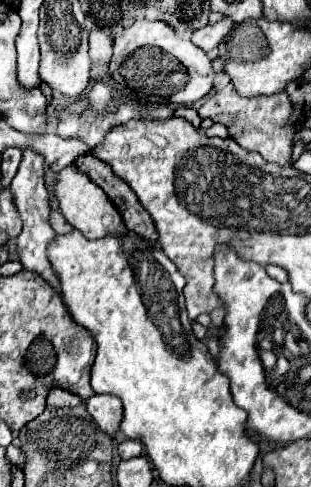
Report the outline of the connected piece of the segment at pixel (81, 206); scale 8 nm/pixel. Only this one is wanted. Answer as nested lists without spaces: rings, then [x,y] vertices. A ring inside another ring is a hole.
[[[69,164],[69,166],[65,166],[63,170],[57,172],[57,178],[55,178],[55,184],[53,184],[53,192],[55,192],[59,210],[65,216],[65,220],[73,228],[83,232],[85,238],[97,238],[97,236],[105,236],[105,234],[111,234],[111,232],[121,232],[119,226],[123,226],[123,220],[121,220],[117,208],[113,206],[113,202],[75,164]]]

